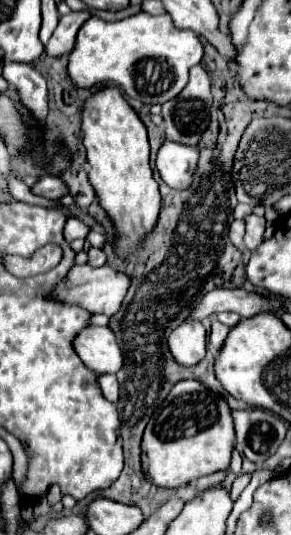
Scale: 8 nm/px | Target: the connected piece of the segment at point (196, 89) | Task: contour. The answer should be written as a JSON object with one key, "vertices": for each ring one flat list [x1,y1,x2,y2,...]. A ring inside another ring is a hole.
{"vertices":[[197,65,191,69,191,75,189,75,189,83,187,87,173,99,173,101,167,101,163,103,163,109,161,109,161,117,163,117,163,123,165,123,165,137,175,141,175,143,183,143,183,145,197,145,203,131,207,129,209,125,209,109,211,109,211,79,207,75,207,71]]}

